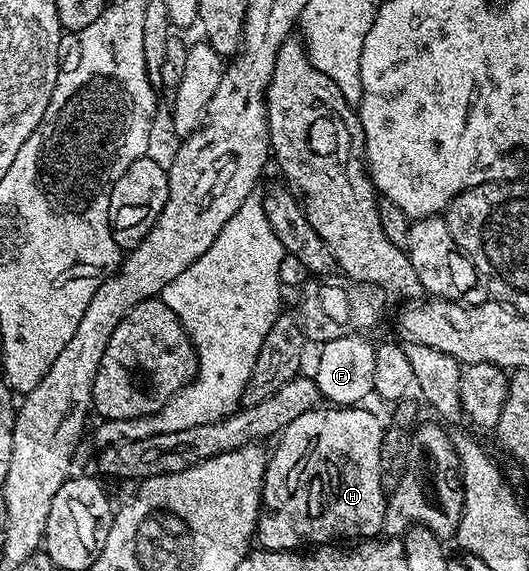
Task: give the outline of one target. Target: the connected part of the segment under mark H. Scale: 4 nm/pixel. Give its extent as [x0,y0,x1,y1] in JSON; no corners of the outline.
[255,408,387,550]

